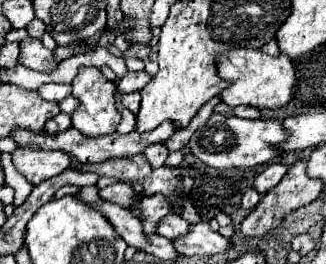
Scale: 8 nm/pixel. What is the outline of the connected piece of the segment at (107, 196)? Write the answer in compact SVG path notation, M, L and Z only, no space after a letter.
M114 183L114 185L108 185L104 189L98 189L98 195L104 199L104 201L110 201L110 203L116 203L120 207L130 207L132 203L140 201L140 197L126 185L126 183Z

